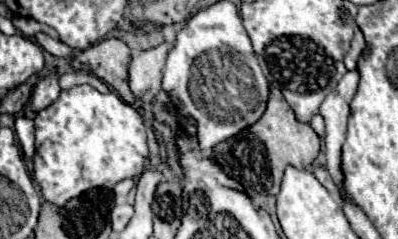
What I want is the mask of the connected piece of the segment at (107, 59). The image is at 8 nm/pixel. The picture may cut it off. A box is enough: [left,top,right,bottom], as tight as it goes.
[74,39,136,103]

